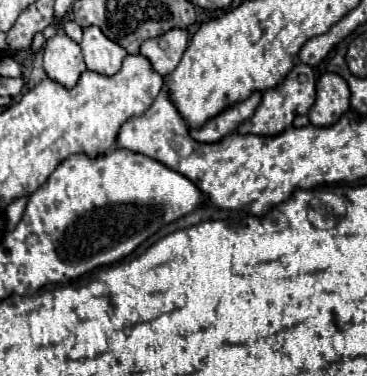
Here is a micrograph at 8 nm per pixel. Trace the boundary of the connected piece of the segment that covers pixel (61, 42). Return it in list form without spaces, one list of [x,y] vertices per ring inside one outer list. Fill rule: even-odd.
[[[57,33],[45,43],[43,69],[49,79],[57,81],[59,85],[67,89],[75,87],[77,79],[85,71],[81,47],[73,39],[67,39],[67,35]]]

